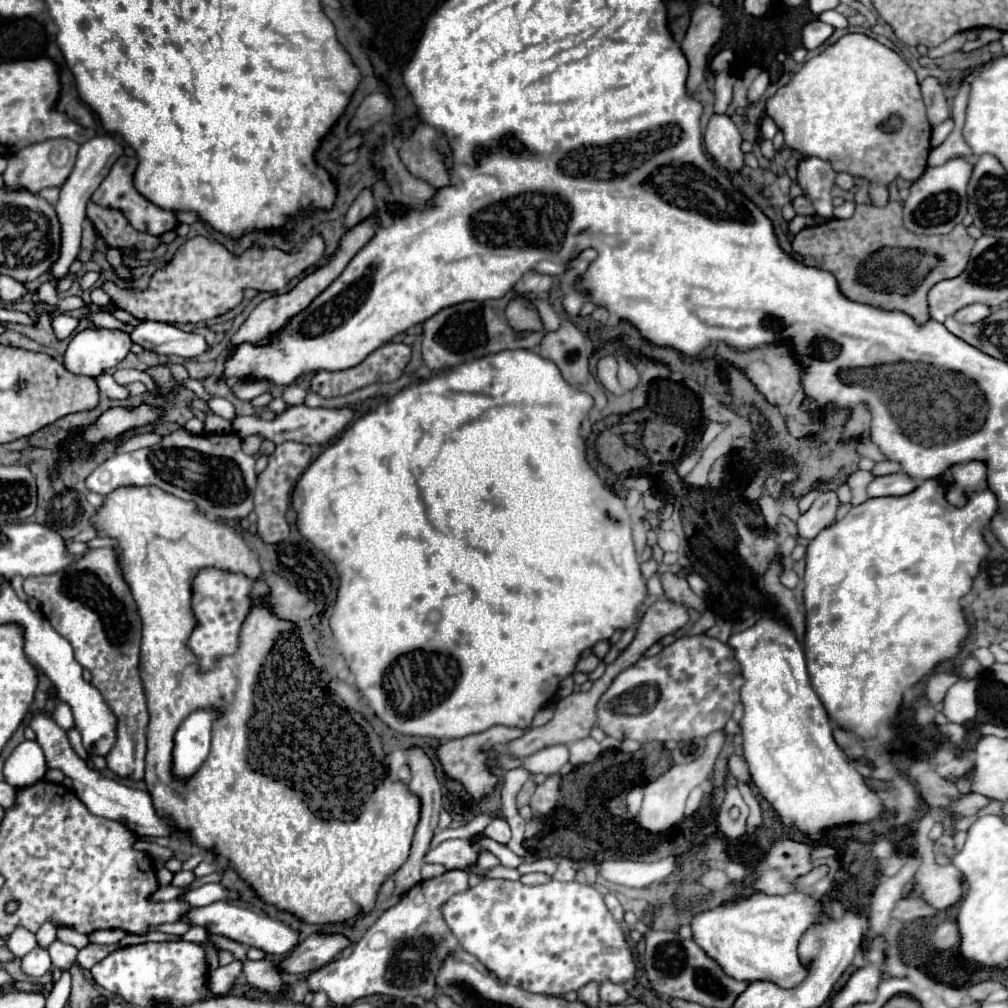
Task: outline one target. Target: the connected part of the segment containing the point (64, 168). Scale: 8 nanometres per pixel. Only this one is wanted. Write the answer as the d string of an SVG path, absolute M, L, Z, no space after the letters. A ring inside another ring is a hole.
M47 139L43 143L33 143L21 149L17 155L9 157L9 165L3 173L3 179L9 189L17 189L23 185L31 193L39 193L45 187L61 187L75 165L77 151L79 151L79 145L71 139ZM63 151L67 151L67 159L61 159Z

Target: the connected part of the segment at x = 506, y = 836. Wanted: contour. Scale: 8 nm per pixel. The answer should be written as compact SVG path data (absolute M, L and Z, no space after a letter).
M495 819L493 823L489 823L489 827L483 831L483 835L499 841L499 843L509 843L511 839L511 829L509 823L505 819Z

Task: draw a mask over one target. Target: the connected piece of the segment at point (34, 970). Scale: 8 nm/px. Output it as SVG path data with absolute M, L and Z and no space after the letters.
M35 947L31 953L27 953L21 959L21 971L29 977L41 977L47 971L51 971L51 967L53 967L53 963L51 963L49 951L39 949L39 947Z

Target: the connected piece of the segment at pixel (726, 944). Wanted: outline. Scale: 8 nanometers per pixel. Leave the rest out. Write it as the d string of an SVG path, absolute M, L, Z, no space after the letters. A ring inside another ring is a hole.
M795 891L785 897L753 893L747 899L695 915L691 929L695 943L709 957L715 957L731 977L739 977L739 981L773 981L787 989L807 975L807 967L799 961L797 945L805 929L817 919L821 919L821 903L805 893Z

